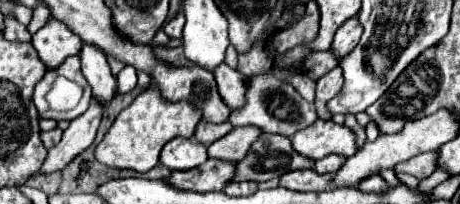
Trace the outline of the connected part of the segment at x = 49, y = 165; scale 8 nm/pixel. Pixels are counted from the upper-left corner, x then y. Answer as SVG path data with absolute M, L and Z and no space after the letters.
M90 100L88 110L82 116L74 118L70 122L70 126L64 130L62 140L54 148L48 150L48 156L46 156L40 172L62 170L74 156L78 156L82 150L86 150L86 146L90 146L96 136L102 114L104 114L102 102Z

